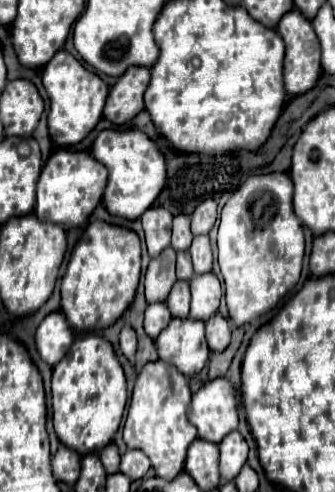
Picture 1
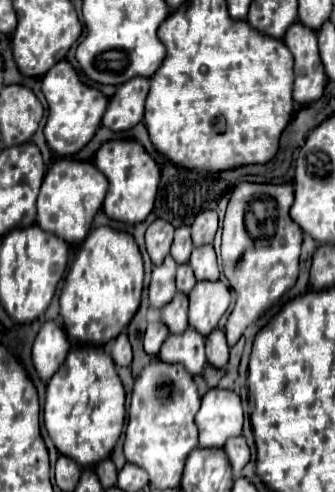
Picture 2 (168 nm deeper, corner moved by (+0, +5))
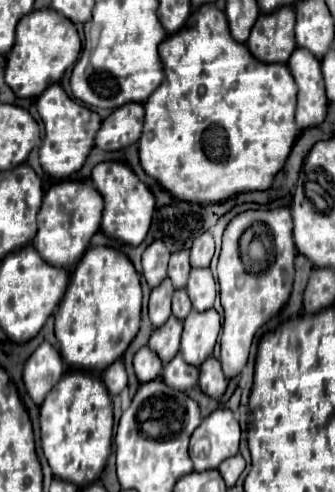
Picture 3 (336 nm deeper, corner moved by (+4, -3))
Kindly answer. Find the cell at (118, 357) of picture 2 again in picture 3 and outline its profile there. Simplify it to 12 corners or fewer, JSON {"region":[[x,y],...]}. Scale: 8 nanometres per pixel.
{"region":[[122,360],[104,370],[102,382],[110,396],[126,388]]}

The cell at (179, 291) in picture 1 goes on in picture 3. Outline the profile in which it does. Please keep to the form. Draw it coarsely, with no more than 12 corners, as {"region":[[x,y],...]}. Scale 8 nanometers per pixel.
{"region":[[170,316],[148,346],[168,364],[180,350],[182,322]]}

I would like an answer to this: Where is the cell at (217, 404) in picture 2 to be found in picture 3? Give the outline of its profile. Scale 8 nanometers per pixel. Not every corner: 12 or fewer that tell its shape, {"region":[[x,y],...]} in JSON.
{"region":[[216,410],[194,430],[196,472],[238,454],[240,426]]}

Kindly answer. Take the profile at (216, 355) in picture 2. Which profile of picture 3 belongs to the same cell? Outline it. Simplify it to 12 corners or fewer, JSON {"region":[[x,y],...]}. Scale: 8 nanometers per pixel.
{"region":[[216,358],[200,366],[200,390],[210,398],[226,392],[226,378]]}

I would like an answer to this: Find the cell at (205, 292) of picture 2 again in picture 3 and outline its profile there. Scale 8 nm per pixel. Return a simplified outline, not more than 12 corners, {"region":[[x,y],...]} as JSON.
{"region":[[216,310],[190,312],[180,354],[190,366],[212,356],[220,332]]}

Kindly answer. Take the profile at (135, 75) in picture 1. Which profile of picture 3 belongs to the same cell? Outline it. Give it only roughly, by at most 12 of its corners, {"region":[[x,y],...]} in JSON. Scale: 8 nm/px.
{"region":[[124,104],[102,122],[96,146],[106,152],[140,140],[142,104]]}

